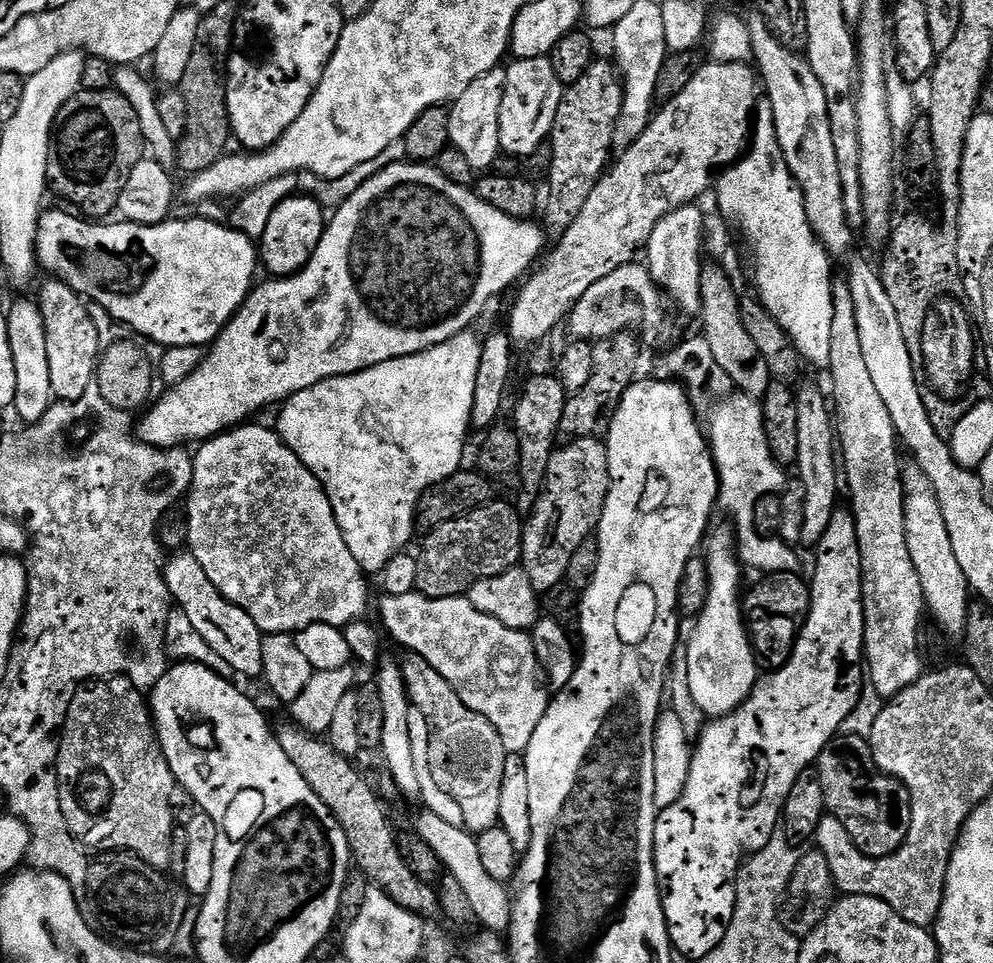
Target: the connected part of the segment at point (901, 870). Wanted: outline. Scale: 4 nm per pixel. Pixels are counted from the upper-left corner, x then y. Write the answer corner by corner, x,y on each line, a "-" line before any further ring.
826,814
818,826
814,844
819,852
826,854
826,862
830,862
836,887
841,893
876,896
879,900
885,900
906,922
919,928
931,929
944,901
944,883
952,856
944,856
944,848
940,848
940,860
936,860
936,864
928,864
932,848
923,847
925,837
916,835
909,834
893,856
869,858
854,846
850,834
846,834
846,826
842,826
838,818

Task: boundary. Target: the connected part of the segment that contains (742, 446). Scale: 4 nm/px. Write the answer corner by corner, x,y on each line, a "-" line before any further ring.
731,394
723,397
718,404
720,405
712,412
710,447
712,461
716,464
716,473
720,476
719,507
725,508
736,523
734,547
738,559
745,569
753,568
754,571
760,572
759,574
799,573
800,560
788,542
776,536
762,536
754,526
756,503
763,496
779,493
786,483
785,469
777,464
766,442
761,401
743,394

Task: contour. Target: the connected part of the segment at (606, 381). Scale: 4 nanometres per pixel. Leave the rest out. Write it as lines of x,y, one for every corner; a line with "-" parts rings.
620,333
609,339
597,341
593,345
594,369
585,389
576,396
569,397
563,408
561,433
571,439
586,437
603,437
612,424
613,416
617,412
621,398
624,397
629,386
635,383
638,373
636,370
640,362
639,339
633,333

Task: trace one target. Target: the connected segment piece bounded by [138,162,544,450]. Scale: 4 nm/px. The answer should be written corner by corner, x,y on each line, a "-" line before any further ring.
401,162
382,168
376,176
371,177
360,189
350,194
348,200
331,213
324,236
318,242
310,262
302,271
295,272
292,276
269,279
269,284
264,284
261,288
260,285
253,287
245,298
244,305
232,317
232,321
212,341
198,370
194,370
194,374
190,374
190,378
186,378
182,383
171,385
164,390
168,392
162,393
160,401
156,405
153,403
143,413
145,416
140,420
139,443
149,444
151,448
167,450
210,440
222,432
243,425
249,418
255,417
252,415
259,408
268,408
276,403
279,405
289,396
294,396
318,382
335,376
349,376
378,366
382,362
390,362
394,358
425,352
428,348
454,338
460,332
469,331
473,327
472,323
483,314
484,307
495,296
502,295
516,279
519,281
541,259
540,251
544,248
544,236
540,233
539,226
532,223
536,222
531,219
516,220
513,216
507,216
502,210
494,210
494,206
490,206
481,196
476,195
471,187
463,188
450,182
431,163

